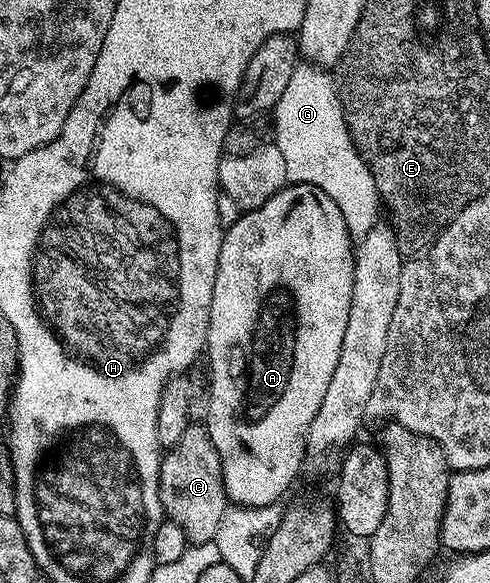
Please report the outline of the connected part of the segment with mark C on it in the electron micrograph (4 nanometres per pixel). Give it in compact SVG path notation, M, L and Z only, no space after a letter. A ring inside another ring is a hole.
M191 425L179 437L174 447L162 454L159 469L159 497L165 510L165 519L182 530L190 544L212 543L227 510L227 496L223 485L221 458L211 445L208 429Z

